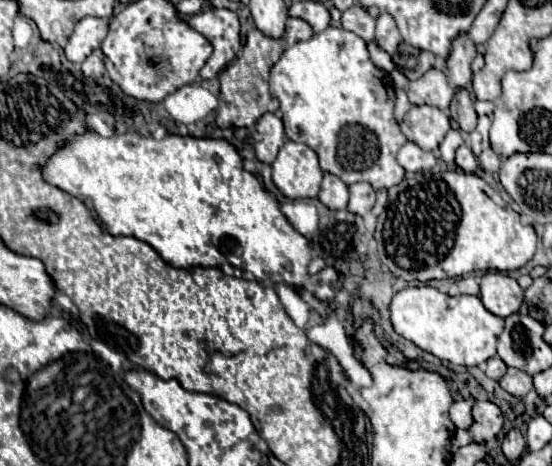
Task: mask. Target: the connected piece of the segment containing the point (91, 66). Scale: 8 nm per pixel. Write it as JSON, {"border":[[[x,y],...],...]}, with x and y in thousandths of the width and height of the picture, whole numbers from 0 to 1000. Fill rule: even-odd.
{"border":[[[170,105],[156,131],[149,135],[149,157],[167,170],[181,170],[188,161],[188,114],[185,105]]]}

